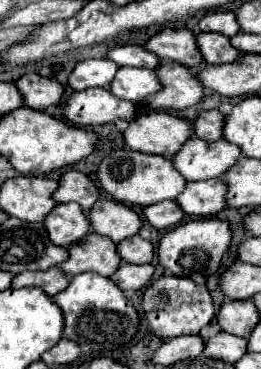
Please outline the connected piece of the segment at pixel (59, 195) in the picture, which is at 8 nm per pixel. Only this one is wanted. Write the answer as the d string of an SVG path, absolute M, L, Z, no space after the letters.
M67 171L59 179L59 189L53 193L55 199L61 201L75 201L83 207L85 213L91 211L93 203L99 199L97 185L81 171Z

